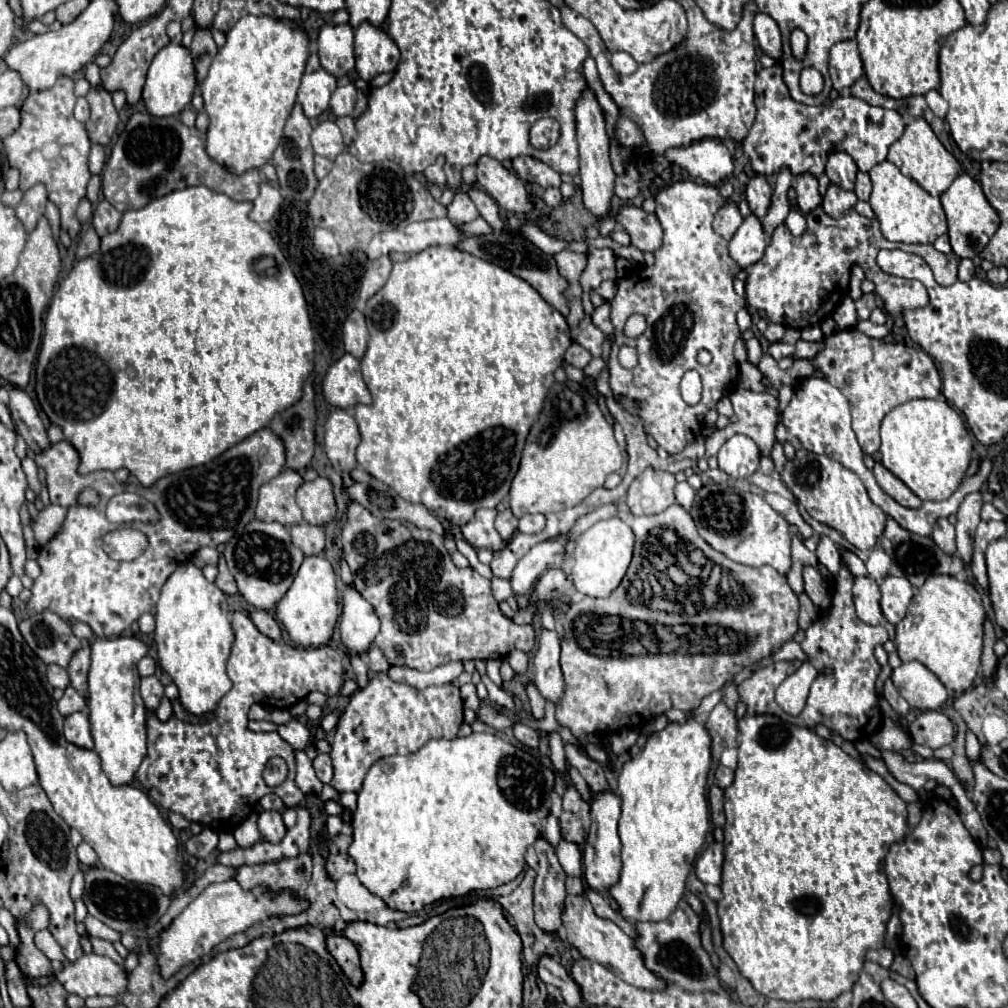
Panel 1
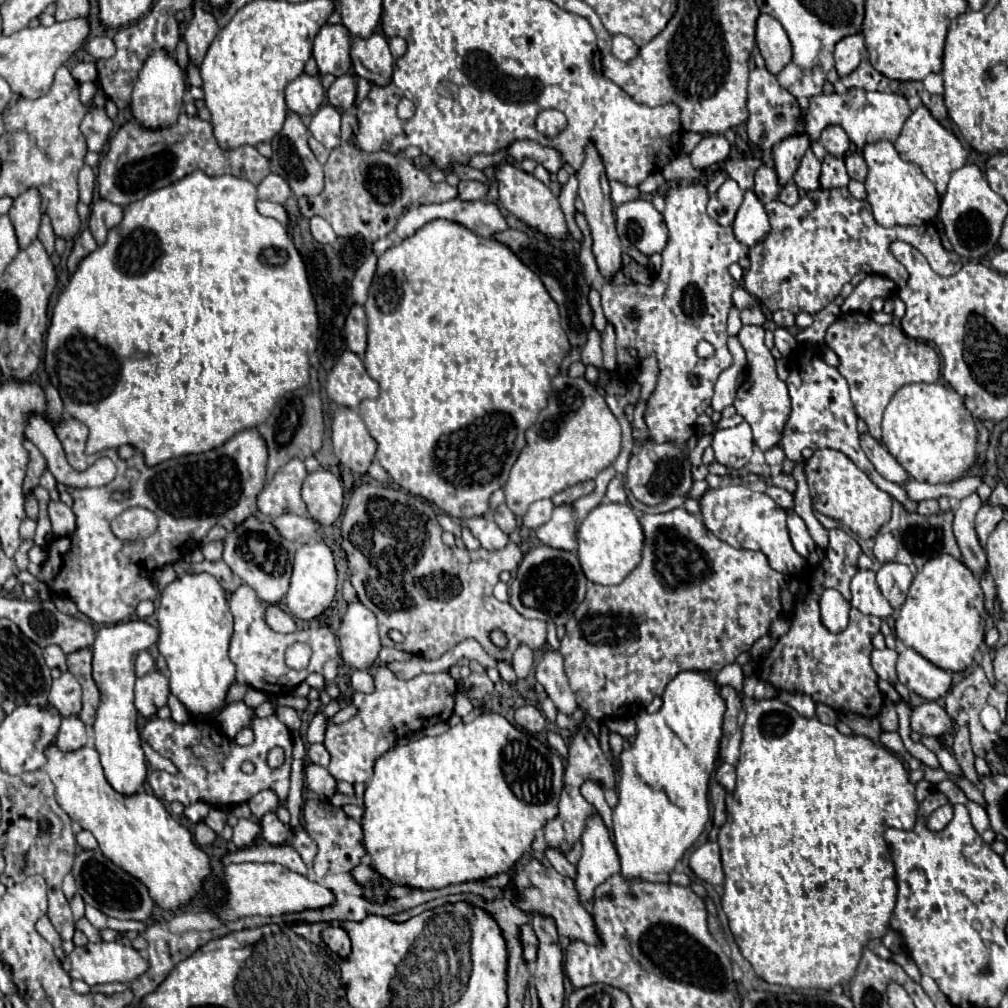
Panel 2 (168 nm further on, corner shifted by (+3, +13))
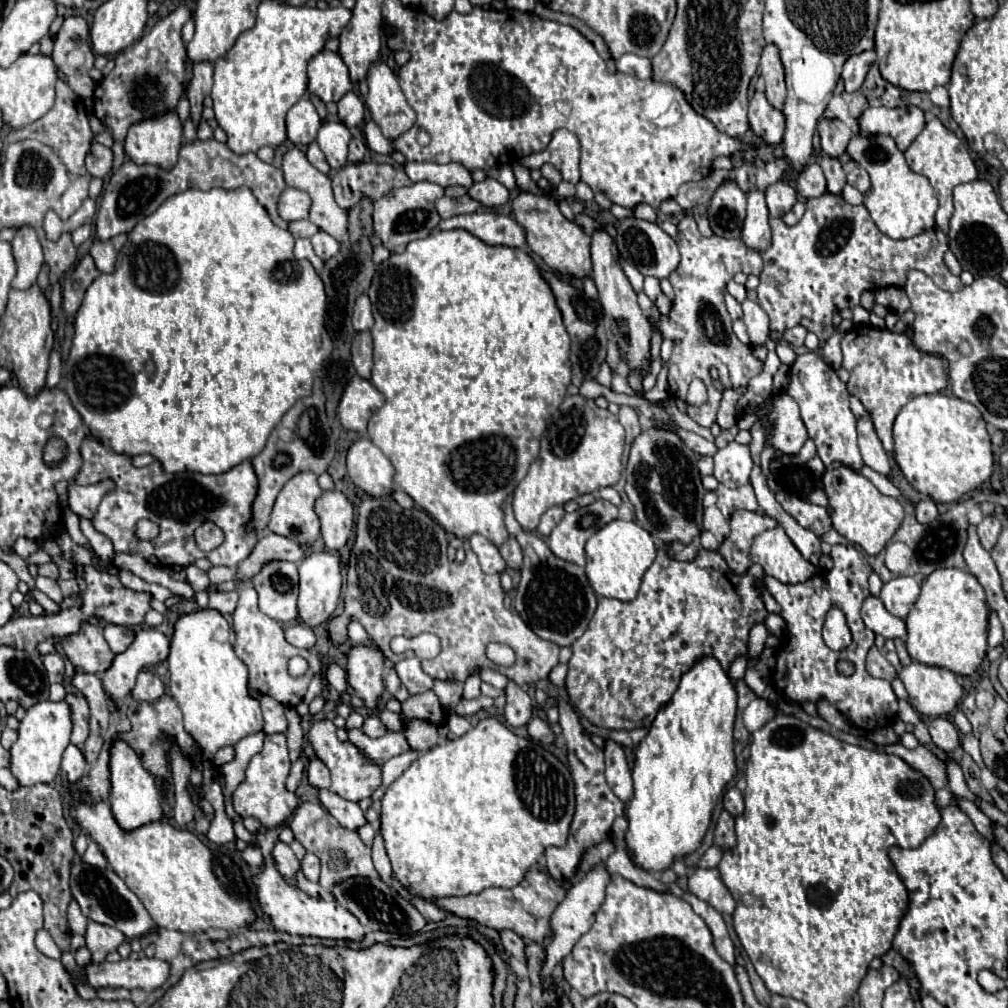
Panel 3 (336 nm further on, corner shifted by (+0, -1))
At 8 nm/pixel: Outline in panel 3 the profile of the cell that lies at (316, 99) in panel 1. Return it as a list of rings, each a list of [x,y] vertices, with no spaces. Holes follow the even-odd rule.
[[[301,98],[289,112],[287,112],[287,138],[293,146],[305,148],[317,138],[321,122],[315,112],[315,106],[309,98]]]

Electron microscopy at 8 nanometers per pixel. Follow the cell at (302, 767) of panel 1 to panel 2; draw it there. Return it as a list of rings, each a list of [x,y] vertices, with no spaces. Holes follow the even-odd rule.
[[[306,764],[304,768],[304,778],[310,790],[314,790],[320,796],[332,796],[336,792],[336,780],[328,774],[326,768],[318,766],[318,764]]]

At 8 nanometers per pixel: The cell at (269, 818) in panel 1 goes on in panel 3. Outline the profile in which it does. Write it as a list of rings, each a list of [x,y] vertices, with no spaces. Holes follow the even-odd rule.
[[[277,842],[277,844],[275,844],[275,850],[273,850],[273,858],[275,858],[275,868],[279,870],[279,874],[281,874],[289,884],[295,886],[295,876],[297,876],[301,864],[299,864],[299,860],[295,858],[293,850],[291,850],[287,844]]]

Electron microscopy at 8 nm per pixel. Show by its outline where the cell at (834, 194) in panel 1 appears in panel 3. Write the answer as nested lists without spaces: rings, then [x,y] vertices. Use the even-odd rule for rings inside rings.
[[[823,154],[819,160],[819,166],[823,168],[823,174],[827,178],[827,190],[831,194],[841,194],[841,188],[845,186],[845,172],[841,168],[839,158],[831,158]]]

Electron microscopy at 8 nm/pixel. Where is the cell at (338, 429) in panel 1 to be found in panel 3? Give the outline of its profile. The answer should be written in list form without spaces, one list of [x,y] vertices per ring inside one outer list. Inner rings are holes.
[[[359,438],[349,448],[347,470],[353,484],[357,484],[369,496],[391,496],[395,468],[369,438]]]

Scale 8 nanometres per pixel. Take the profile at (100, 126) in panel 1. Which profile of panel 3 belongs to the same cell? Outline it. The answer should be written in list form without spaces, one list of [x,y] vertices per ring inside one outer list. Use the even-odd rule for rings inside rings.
[[[95,142],[87,156],[87,172],[95,178],[107,178],[111,172],[111,162],[113,162],[113,152],[107,146]]]

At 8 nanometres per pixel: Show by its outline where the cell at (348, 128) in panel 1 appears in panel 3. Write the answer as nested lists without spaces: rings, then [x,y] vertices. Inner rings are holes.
[[[353,128],[353,140],[349,144],[349,162],[357,164],[365,158],[365,152],[367,152],[367,146],[365,146],[365,138],[363,138],[363,132],[359,128]]]

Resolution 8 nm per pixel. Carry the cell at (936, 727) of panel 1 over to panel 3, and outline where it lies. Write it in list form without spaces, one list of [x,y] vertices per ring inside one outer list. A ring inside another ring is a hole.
[[[931,718],[927,720],[927,730],[931,734],[931,740],[935,746],[939,746],[945,752],[953,752],[959,746],[959,730],[953,722],[947,718]]]

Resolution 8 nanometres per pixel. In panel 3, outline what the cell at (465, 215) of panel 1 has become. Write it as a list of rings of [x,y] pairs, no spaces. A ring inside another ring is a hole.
[[[485,178],[483,182],[475,182],[469,188],[469,196],[479,200],[487,208],[495,208],[495,206],[501,206],[509,200],[509,190],[503,184],[499,184],[497,180]]]

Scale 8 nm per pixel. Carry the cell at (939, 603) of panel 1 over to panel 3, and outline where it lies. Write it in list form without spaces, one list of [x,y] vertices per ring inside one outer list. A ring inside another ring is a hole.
[[[939,568],[921,586],[921,596],[905,618],[907,650],[913,660],[947,668],[957,676],[971,676],[987,652],[989,606],[979,580],[959,568]]]

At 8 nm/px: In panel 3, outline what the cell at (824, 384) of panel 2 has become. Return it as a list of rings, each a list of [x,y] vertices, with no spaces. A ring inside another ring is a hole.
[[[805,352],[797,356],[791,366],[791,382],[787,386],[787,394],[797,400],[809,438],[815,440],[817,456],[825,462],[825,466],[831,462],[843,462],[855,470],[863,466],[857,446],[855,416],[849,408],[849,392],[845,382],[839,380],[837,372],[817,352]]]

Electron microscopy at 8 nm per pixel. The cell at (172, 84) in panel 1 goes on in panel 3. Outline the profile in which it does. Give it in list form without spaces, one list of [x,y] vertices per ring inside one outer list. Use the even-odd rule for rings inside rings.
[[[169,112],[159,118],[133,124],[127,132],[123,148],[131,162],[139,162],[139,166],[153,164],[163,170],[171,170],[177,162],[181,142],[181,122],[175,112]]]

